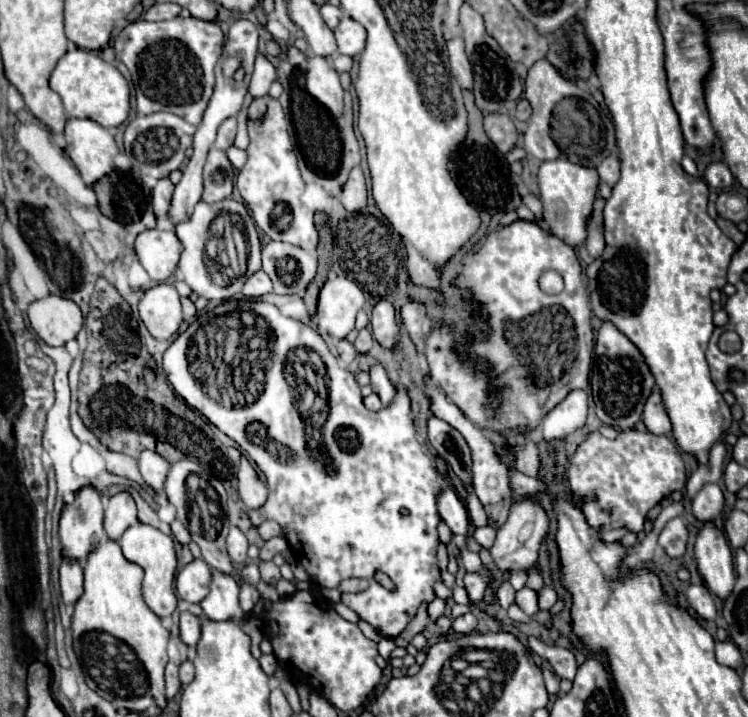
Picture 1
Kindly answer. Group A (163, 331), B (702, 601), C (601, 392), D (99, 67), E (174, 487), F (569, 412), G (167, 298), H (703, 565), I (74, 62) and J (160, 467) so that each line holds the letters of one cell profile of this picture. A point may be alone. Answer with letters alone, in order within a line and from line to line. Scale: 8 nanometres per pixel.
A G
B
C
D I
E
F
H
J

